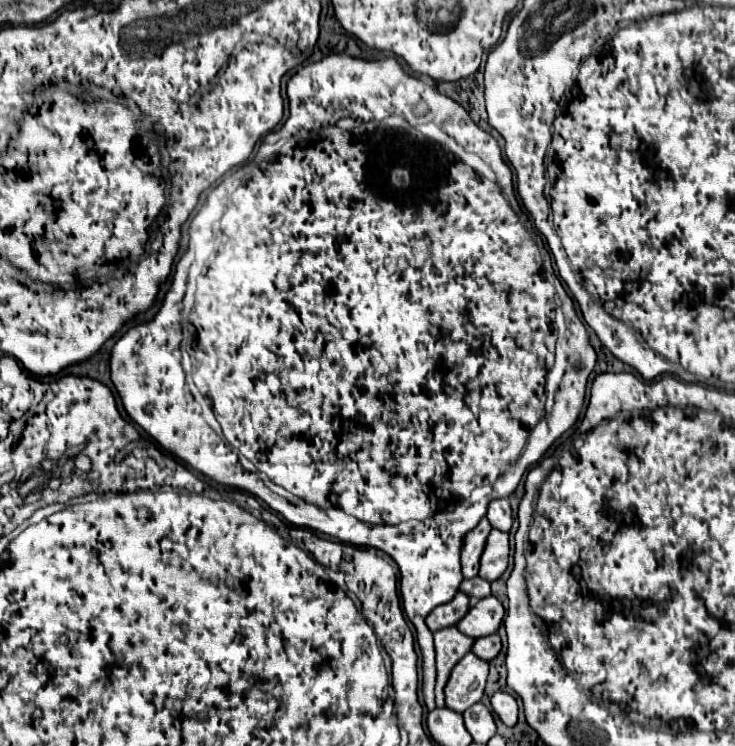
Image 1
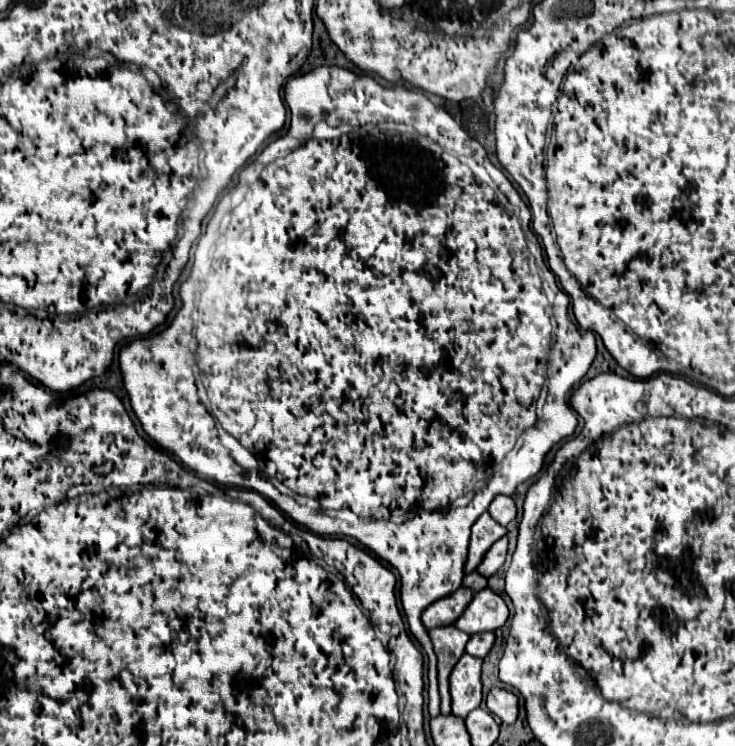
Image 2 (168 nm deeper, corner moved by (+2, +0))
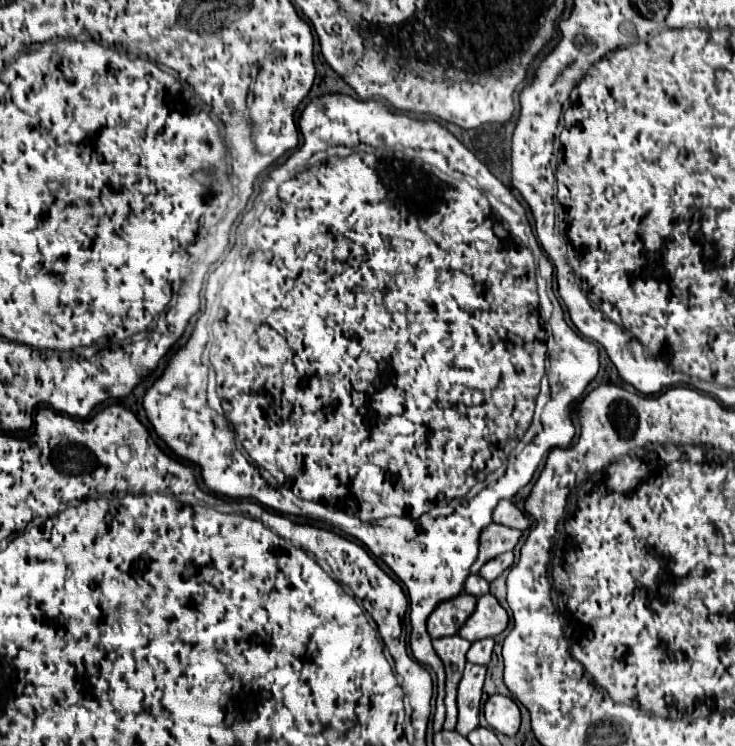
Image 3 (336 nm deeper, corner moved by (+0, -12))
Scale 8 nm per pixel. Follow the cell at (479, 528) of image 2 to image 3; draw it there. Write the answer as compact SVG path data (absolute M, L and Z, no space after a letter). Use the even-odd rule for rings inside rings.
M494 522L486 526L480 536L480 554L478 554L478 560L472 564L472 574L478 574L478 570L490 558L496 558L498 554L514 550L520 536L522 536L522 530L516 530L516 528L508 528L508 526L494 524Z

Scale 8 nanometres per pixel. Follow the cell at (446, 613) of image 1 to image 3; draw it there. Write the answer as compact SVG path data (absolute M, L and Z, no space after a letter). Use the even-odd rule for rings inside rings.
M462 592L450 600L444 600L436 606L436 610L428 618L428 634L430 638L442 638L458 634L462 624L476 608L476 598Z

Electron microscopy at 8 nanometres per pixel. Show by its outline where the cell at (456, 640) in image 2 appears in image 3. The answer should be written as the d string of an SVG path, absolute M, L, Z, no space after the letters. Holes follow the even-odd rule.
M458 634L434 640L434 650L446 668L446 700L444 700L446 702L446 722L444 722L446 730L456 728L456 716L458 716L456 688L458 688L458 682L462 678L468 648L470 648L470 642L460 638Z

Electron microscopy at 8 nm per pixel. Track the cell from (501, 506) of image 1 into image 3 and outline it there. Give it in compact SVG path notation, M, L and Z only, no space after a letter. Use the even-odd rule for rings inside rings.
M500 500L496 510L494 510L494 522L510 526L510 528L518 528L518 530L526 530L530 526L530 518L520 512L510 500Z

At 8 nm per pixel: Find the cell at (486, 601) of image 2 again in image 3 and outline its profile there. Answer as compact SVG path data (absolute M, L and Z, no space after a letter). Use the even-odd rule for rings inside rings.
M484 594L478 598L476 610L460 628L458 634L470 642L476 642L482 638L498 636L506 626L508 626L506 610L498 604L498 600L492 594Z

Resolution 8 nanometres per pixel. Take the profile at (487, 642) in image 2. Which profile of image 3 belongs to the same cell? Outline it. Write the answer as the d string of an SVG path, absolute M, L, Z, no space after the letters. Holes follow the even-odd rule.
M484 638L484 640L478 640L470 646L468 650L468 660L474 662L474 664L488 664L490 662L490 656L492 656L492 648L494 648L494 640L492 638Z

